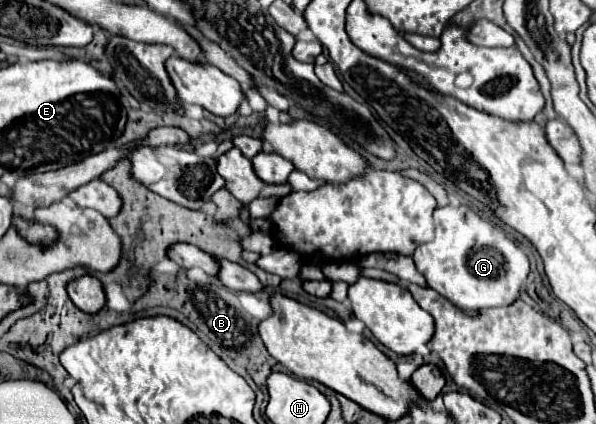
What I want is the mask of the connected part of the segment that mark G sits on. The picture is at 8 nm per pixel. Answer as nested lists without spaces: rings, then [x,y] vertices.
[[[466,205],[438,207],[434,211],[434,225],[434,241],[420,245],[412,255],[418,271],[426,277],[428,287],[450,299],[460,309],[502,307],[518,299],[522,283],[528,277],[530,263],[504,231],[480,219]]]

